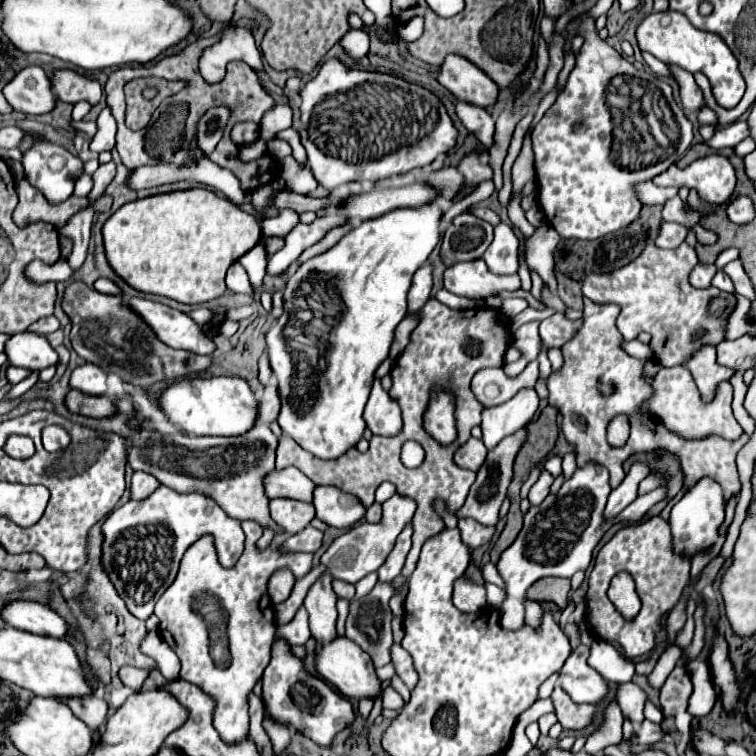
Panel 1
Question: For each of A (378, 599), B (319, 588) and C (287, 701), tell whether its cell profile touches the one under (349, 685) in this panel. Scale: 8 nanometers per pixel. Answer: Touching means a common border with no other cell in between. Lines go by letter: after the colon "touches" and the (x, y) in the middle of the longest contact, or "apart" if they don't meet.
A: touches (363, 650)
B: touches (327, 643)
C: touches (332, 685)

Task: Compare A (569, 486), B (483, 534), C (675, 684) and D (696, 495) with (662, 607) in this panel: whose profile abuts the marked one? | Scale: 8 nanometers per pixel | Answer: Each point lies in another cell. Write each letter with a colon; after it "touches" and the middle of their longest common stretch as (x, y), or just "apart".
A: touches (636, 521)
B: apart
C: apart
D: touches (672, 542)

